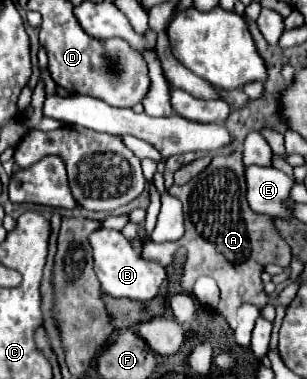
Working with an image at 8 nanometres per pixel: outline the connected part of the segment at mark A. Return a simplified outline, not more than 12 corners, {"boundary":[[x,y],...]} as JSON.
{"boundary":[[237,151],[175,173],[187,245],[181,287],[213,277],[217,313],[269,295],[265,265],[291,263],[269,217],[251,211]]}

